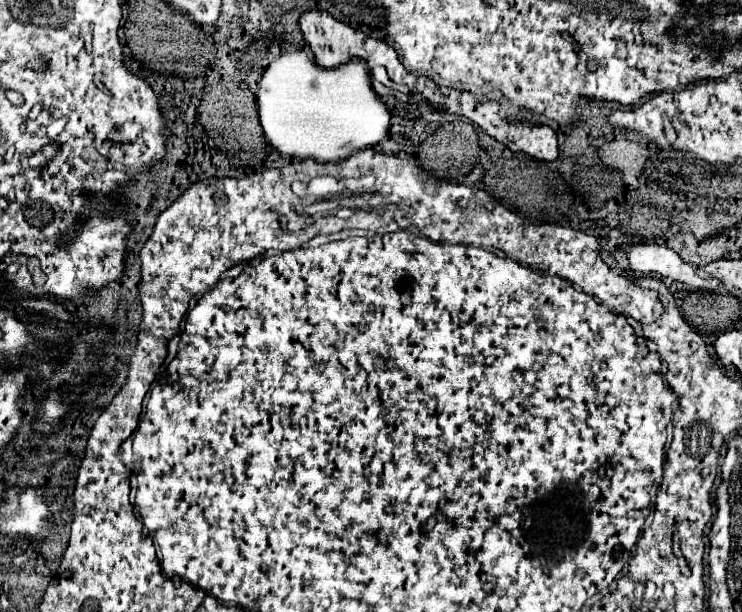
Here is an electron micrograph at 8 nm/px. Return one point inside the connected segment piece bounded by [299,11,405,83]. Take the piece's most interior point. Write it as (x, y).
(333, 42)

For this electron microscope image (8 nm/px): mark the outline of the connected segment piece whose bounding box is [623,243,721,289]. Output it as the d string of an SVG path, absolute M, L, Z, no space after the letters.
M641 243L641 245L625 245L623 247L631 269L637 275L657 273L663 277L669 277L689 285L689 289L717 289L720 281L713 279L701 279L689 263L685 263L681 257L677 257L675 251L671 251L665 245L655 243Z

